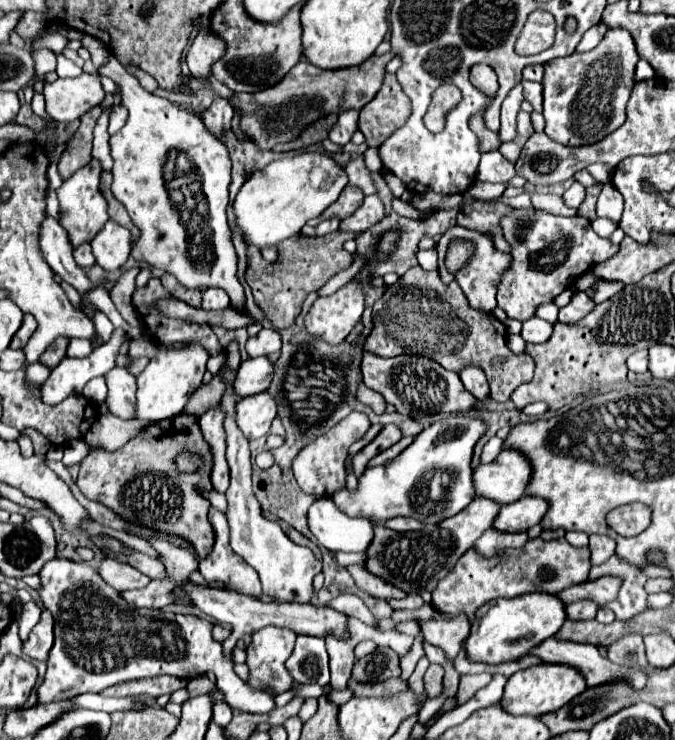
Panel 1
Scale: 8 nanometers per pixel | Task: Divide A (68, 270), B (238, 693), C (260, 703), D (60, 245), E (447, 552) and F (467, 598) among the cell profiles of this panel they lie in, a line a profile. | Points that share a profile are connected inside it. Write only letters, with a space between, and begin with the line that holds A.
A D
B C
E
F

